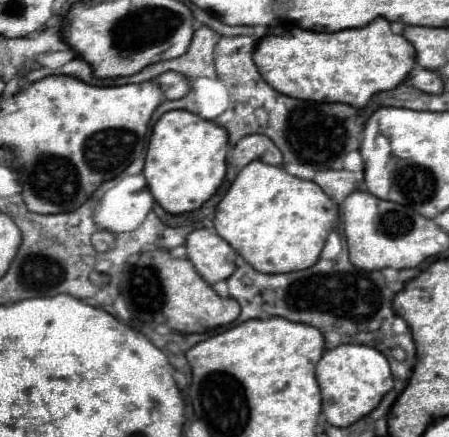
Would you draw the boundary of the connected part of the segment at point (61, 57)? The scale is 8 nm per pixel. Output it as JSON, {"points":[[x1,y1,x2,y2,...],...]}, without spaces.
{"points":[[63,50,63,52,49,52,49,54,43,54,37,58,37,62,45,68,59,68,63,64,67,64,69,60,75,58,75,52,71,50]]}

